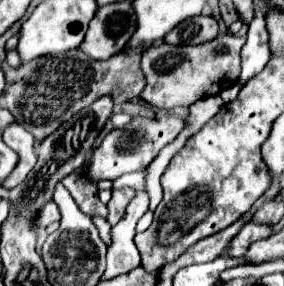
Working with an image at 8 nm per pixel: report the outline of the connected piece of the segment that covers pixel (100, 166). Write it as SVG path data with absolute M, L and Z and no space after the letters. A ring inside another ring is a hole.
M166 114L160 118L134 116L124 128L110 130L104 136L102 144L90 152L90 156L86 160L88 162L88 176L92 176L92 180L100 182L100 180L114 180L126 172L144 170L158 156L158 152L186 128L186 124L188 124L186 118L176 116L176 114Z

